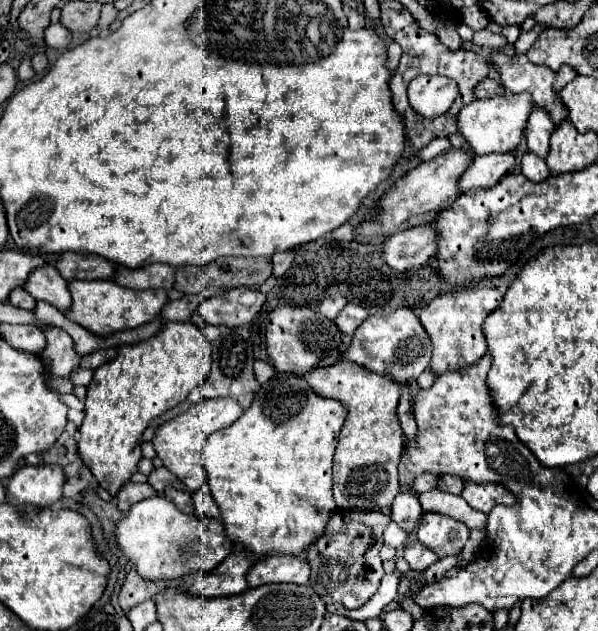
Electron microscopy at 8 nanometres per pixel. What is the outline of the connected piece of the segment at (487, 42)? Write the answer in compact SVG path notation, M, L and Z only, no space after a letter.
M481 30L481 32L475 32L473 44L487 48L487 50L501 50L507 44L507 38L503 38L503 34L493 34L489 30Z

